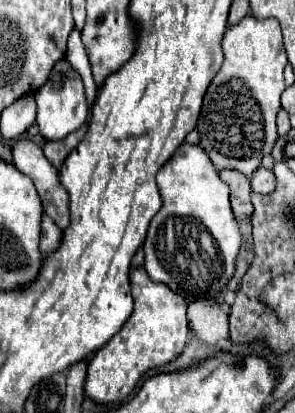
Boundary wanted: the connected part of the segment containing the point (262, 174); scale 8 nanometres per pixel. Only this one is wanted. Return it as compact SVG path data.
M260 167L252 177L250 177L250 183L252 183L252 189L256 193L270 193L274 187L276 187L276 177L270 169L264 169Z

